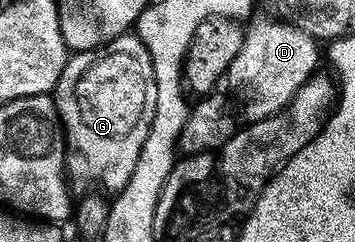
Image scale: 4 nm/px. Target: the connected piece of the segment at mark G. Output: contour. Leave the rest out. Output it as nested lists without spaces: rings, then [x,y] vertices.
[[[135,33],[119,35],[88,51],[74,52],[73,59],[80,63],[79,71],[75,71],[74,62],[68,61],[53,92],[68,149],[65,170],[70,182],[74,186],[76,183],[80,189],[91,189],[98,185],[104,192],[118,193],[129,181],[129,177],[133,177],[137,157],[141,157],[141,145],[145,145],[145,137],[151,128],[157,93],[147,89],[143,99],[122,99],[119,95],[111,95],[108,99],[91,99],[87,90],[91,87],[95,71],[99,74],[95,83],[103,87],[107,79],[119,79],[129,74],[131,67],[141,67],[145,73],[150,73],[153,61],[147,46]]]

